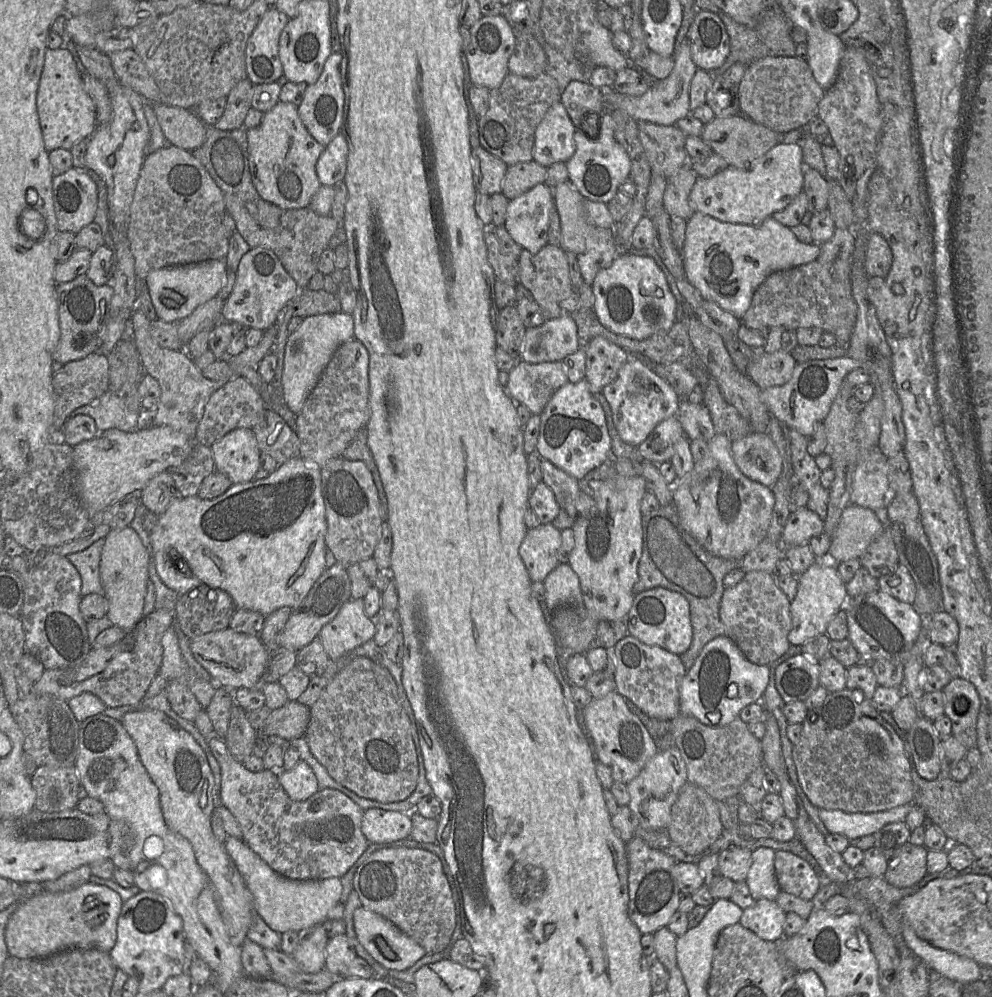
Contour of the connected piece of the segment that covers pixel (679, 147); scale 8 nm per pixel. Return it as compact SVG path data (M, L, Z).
M637 121L639 138L651 165L652 174L670 178L677 174L691 159L686 150L686 135L676 125L660 125L648 121Z

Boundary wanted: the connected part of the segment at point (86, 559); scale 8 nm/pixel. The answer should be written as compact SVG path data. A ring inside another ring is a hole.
M101 538L88 548L67 556L80 574L82 597L91 593L103 594L99 568L104 543L105 538Z

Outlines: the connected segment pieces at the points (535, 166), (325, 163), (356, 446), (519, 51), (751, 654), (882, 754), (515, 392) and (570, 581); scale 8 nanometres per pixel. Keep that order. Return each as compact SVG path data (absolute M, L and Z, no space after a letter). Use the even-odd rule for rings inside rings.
M534 160L508 166L501 193L509 200L518 198L535 185L544 183L546 174L547 168Z
M339 133L324 148L316 164L316 174L323 186L334 187L342 182L347 168L348 145L345 137Z
M366 427L361 428L356 433L354 438L344 449L340 457L350 461L361 461L366 465L366 467L368 468L373 477L373 481L377 489L379 501L382 508L383 522L386 522L387 497L383 488L379 471L367 445Z
M516 33L516 44L508 62L509 72L522 77L536 77L545 72L547 57L533 35Z
M746 572L738 584L725 588L719 613L727 636L748 661L769 666L789 649L788 634L792 628L791 601L778 587L772 573Z
M844 688L840 691L829 692L823 703L809 710L805 721L802 723L800 740L793 745L792 757L796 766L799 783L809 801L818 809L841 810L848 813L872 813L892 809L905 804L914 804L914 785L912 781L910 764L905 756L902 740L893 728L879 715L872 701L864 698L859 690Z
M517 360L508 375L507 393L516 404L525 405L533 415L541 415L553 394L569 382L567 371L562 361L527 363Z
M559 563L543 581L545 612L562 605L583 605L579 579L568 563Z

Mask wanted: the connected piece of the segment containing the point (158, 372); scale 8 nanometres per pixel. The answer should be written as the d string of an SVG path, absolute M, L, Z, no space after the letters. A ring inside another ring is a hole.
M135 301L131 322L134 331L134 341L136 342L144 370L154 377L161 387L157 411L145 411L143 412L144 416L148 416L151 419L152 425L169 426L187 434L189 437L195 438L197 426L210 397L230 379L208 380L202 375L194 360L185 350L176 351L160 347L150 335L150 322L138 308L135 308Z

